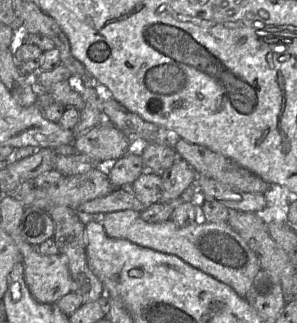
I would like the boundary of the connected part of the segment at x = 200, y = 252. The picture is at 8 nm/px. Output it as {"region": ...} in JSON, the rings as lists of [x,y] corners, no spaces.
{"region":[[[121,210],[110,212],[100,217],[108,236],[127,239],[140,246],[163,253],[173,254],[232,287],[245,298],[247,291],[261,265],[256,253],[228,222],[204,222],[181,227],[171,219],[151,223],[142,219],[140,212]]]}

